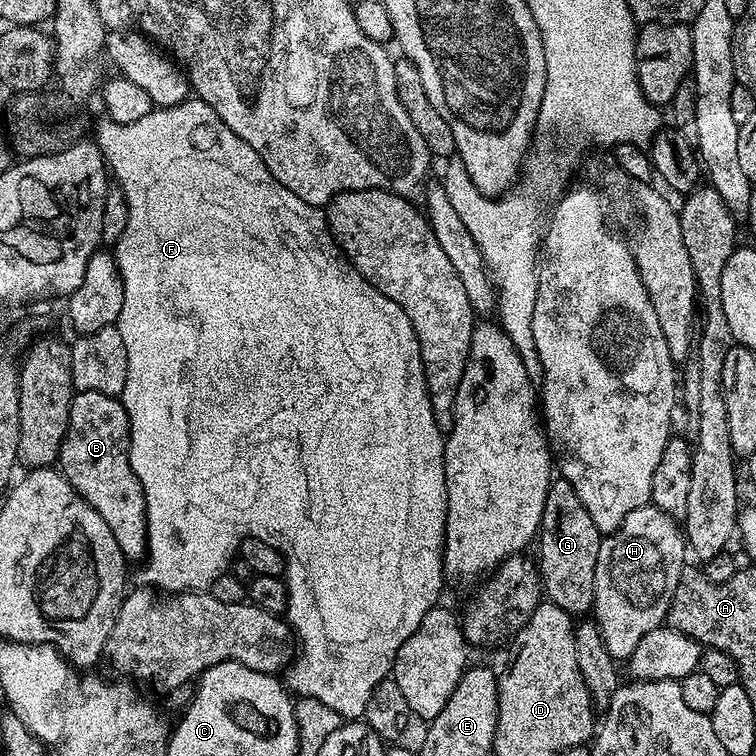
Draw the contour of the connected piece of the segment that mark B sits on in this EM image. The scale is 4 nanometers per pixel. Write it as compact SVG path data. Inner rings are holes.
M97 392L73 395L68 429L58 457L59 471L76 493L98 510L106 526L110 526L110 534L114 534L114 542L118 542L122 554L129 561L139 561L148 550L148 507L142 494L142 482L138 482L130 466L129 446L130 422L117 397Z

